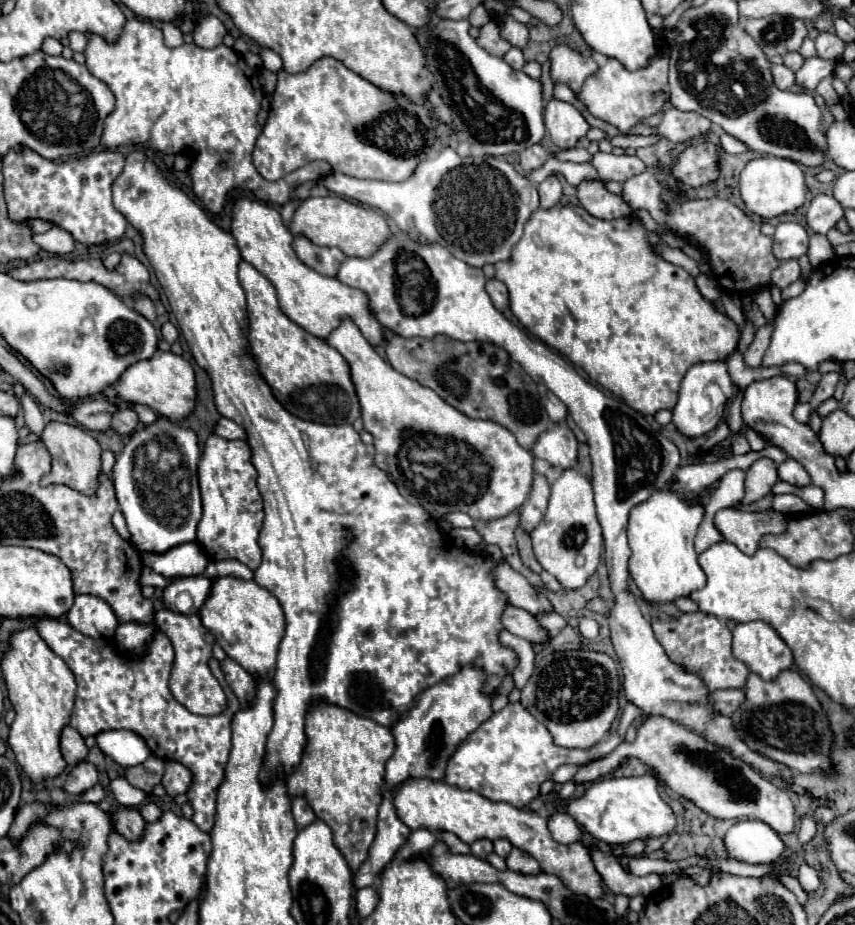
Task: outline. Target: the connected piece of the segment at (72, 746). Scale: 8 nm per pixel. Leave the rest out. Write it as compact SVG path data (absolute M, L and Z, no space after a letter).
M64 727L60 735L60 749L68 765L76 765L80 761L86 761L88 757L88 747L84 743L84 737L74 729L74 727Z

